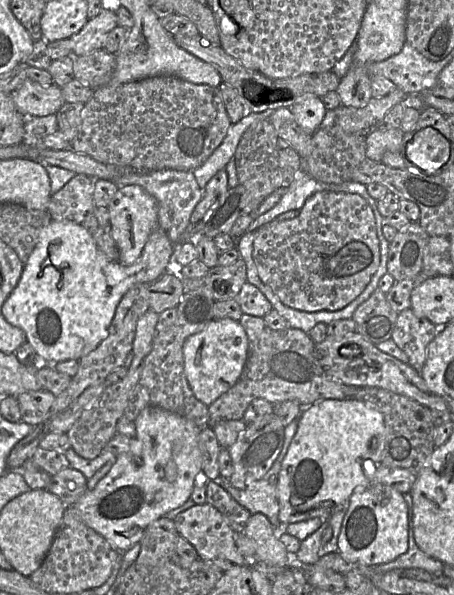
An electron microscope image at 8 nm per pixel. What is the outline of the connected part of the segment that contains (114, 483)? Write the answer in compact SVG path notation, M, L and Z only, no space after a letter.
M147 407L139 413L135 427L135 439L142 444L142 464L138 465L130 452L115 456L107 475L93 490L87 490L74 504L85 524L120 552L125 552L139 543L145 529L154 520L183 505L190 498L195 478L202 470L202 452L198 443L201 428L193 421L159 407Z

